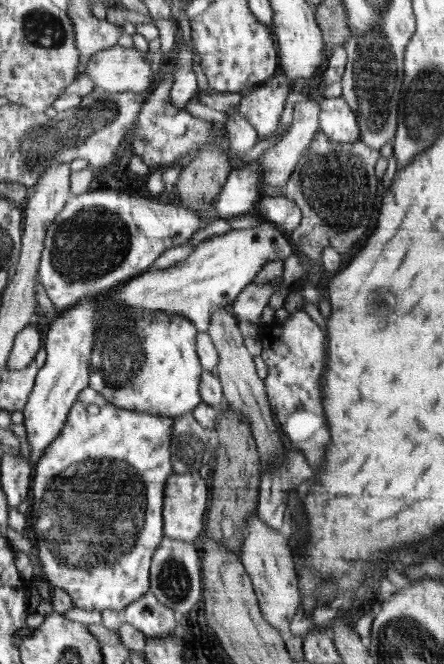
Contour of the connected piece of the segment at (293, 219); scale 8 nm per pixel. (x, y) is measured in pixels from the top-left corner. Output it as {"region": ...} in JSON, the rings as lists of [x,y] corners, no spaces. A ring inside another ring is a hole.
{"region":[[[262,195],[258,210],[267,222],[284,231],[293,231],[301,221],[301,208],[295,200],[282,195]]]}

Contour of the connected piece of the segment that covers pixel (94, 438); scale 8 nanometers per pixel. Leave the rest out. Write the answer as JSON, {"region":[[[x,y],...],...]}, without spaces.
{"region":[[[84,388],[80,392],[79,399],[68,415],[67,423],[64,424],[63,431],[52,445],[44,451],[43,456],[36,462],[33,471],[35,478],[32,479],[31,507],[28,510],[31,540],[37,550],[36,555],[41,562],[43,570],[42,577],[49,582],[51,589],[63,588],[70,598],[75,602],[75,606],[85,611],[100,612],[104,609],[112,609],[122,612],[130,603],[142,599],[150,590],[151,559],[155,554],[159,544],[163,540],[163,505],[164,490],[168,477],[173,474],[174,464],[172,464],[172,427],[175,418],[162,418],[162,415],[144,414],[144,412],[132,412],[132,410],[120,410],[114,404],[106,400],[102,394],[92,388]]]}

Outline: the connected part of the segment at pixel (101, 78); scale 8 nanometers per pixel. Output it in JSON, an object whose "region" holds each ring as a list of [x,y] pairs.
{"region":[[[116,45],[97,52],[87,64],[87,72],[95,84],[95,88],[111,93],[142,93],[152,84],[152,64],[143,53],[136,47],[125,48]]]}

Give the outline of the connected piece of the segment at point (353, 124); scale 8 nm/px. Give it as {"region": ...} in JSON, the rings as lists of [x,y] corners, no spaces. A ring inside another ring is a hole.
{"region":[[[324,97],[320,103],[319,130],[330,140],[353,143],[360,138],[358,117],[342,97]]]}

